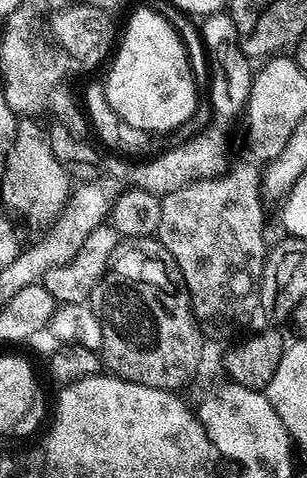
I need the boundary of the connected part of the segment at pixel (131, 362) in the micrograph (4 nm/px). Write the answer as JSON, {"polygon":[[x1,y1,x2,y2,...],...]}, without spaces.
{"polygon":[[129,236,120,239,111,265,93,290,89,303,101,322,102,359,114,375,131,384,168,390,179,390,182,384,187,384,194,378,195,371,199,368,199,355,203,352,205,337,200,332,191,309,191,295,187,292,181,270,173,254,165,250,158,238]]}

